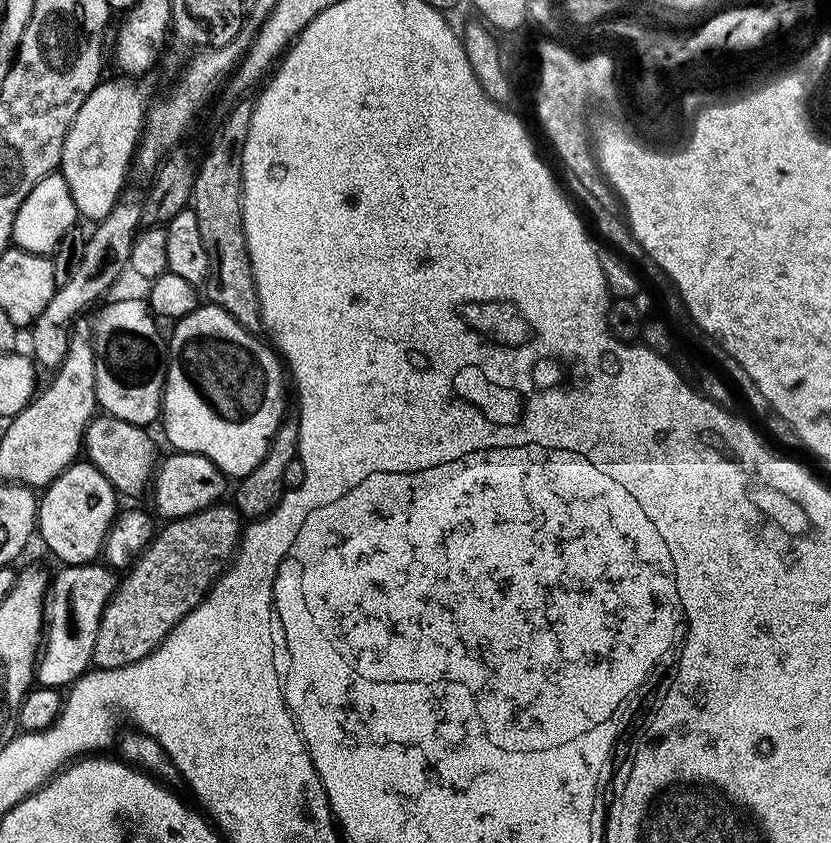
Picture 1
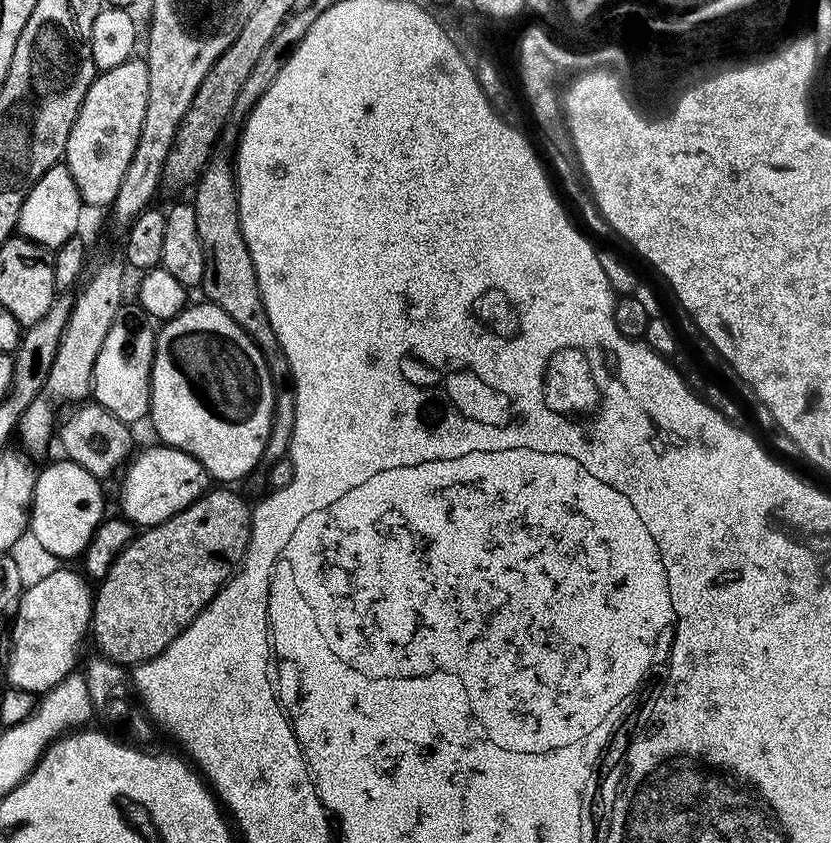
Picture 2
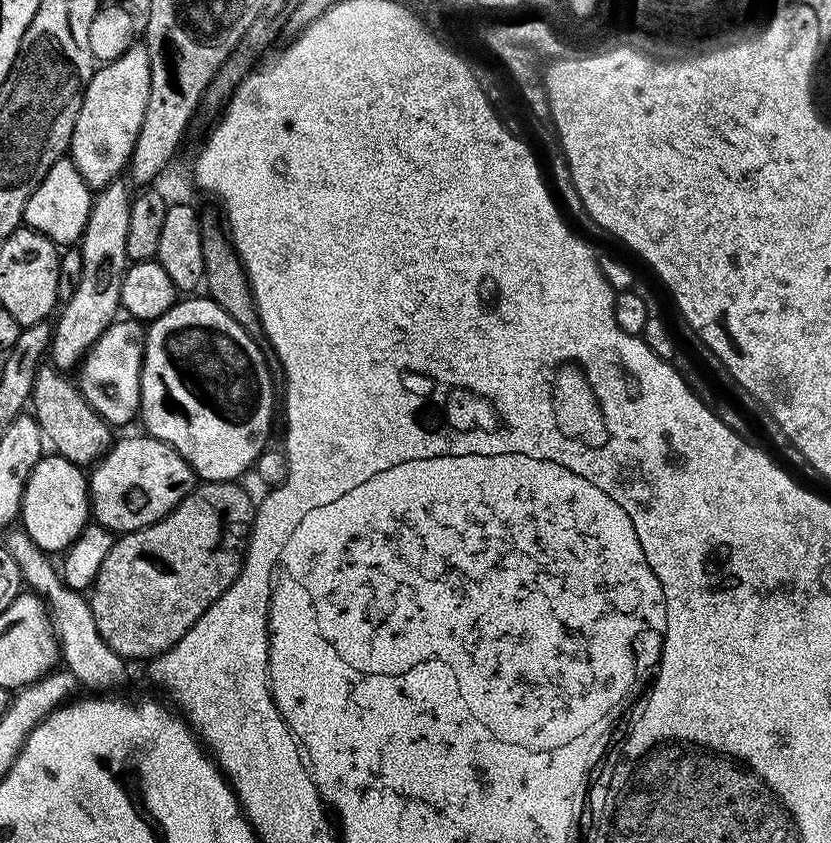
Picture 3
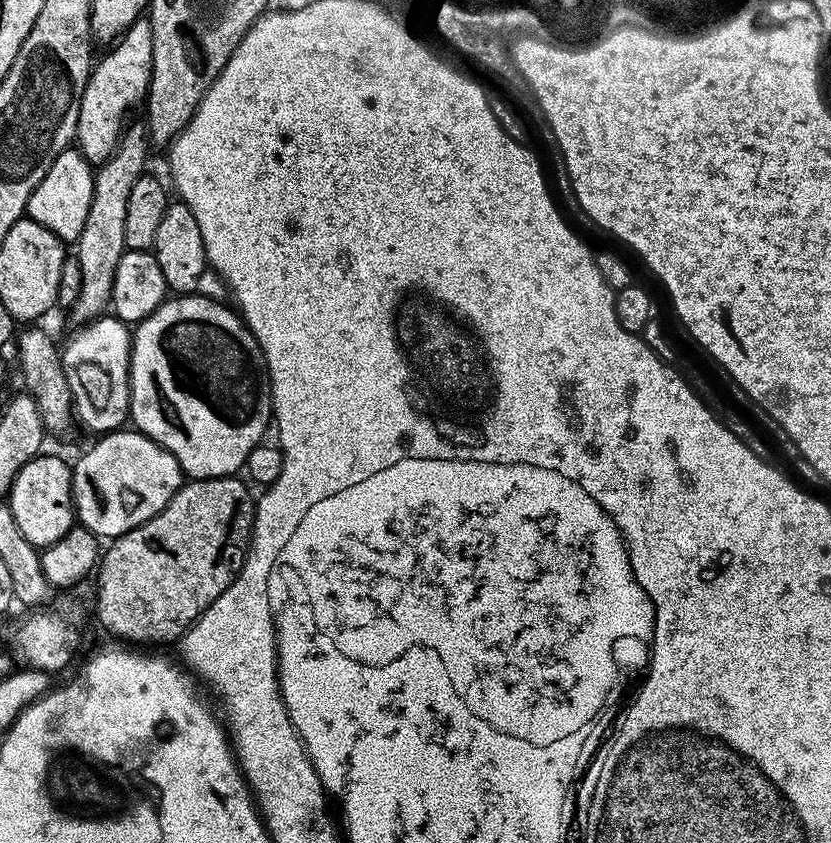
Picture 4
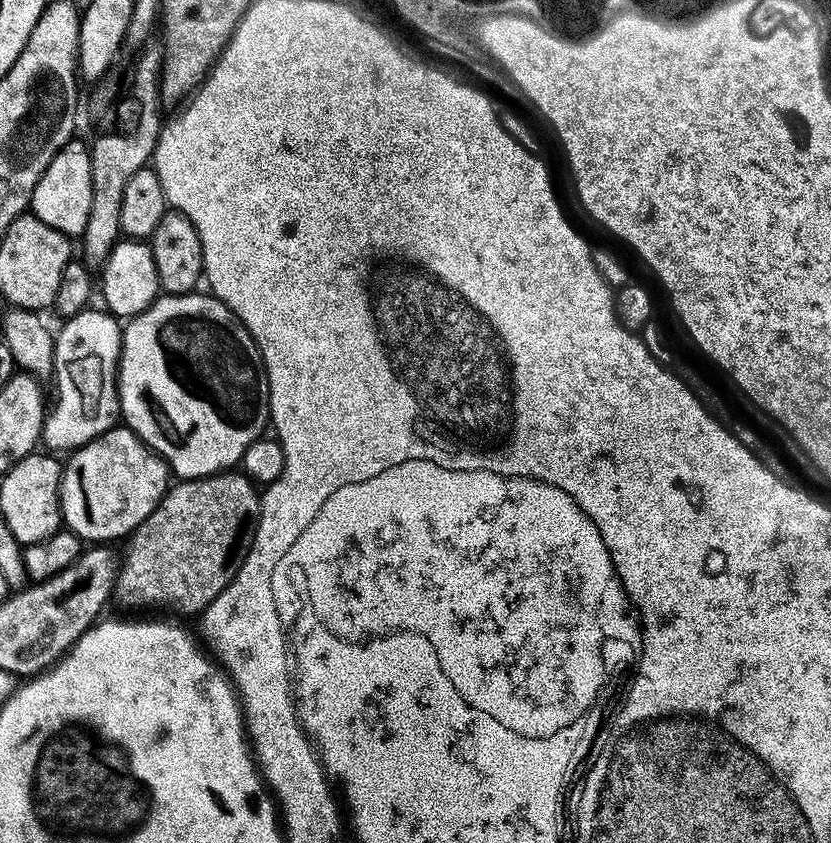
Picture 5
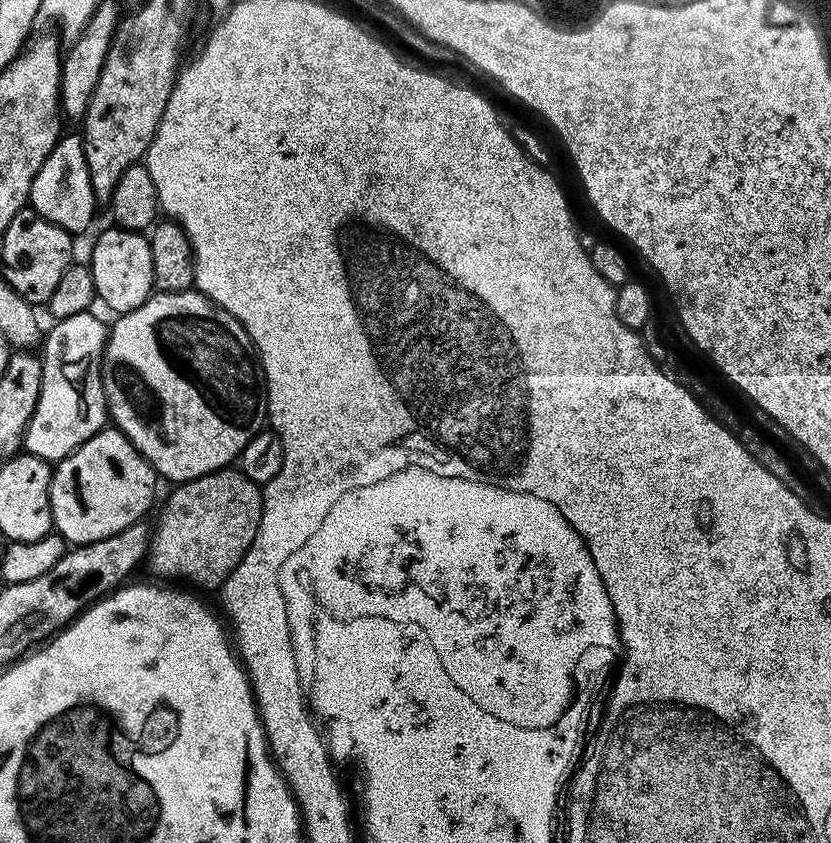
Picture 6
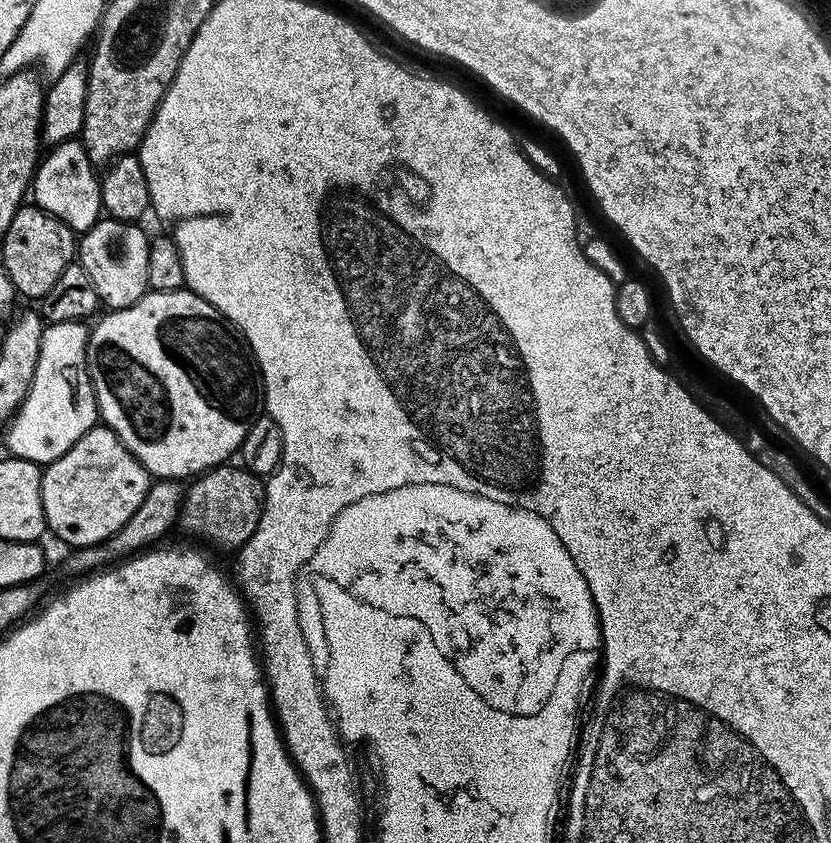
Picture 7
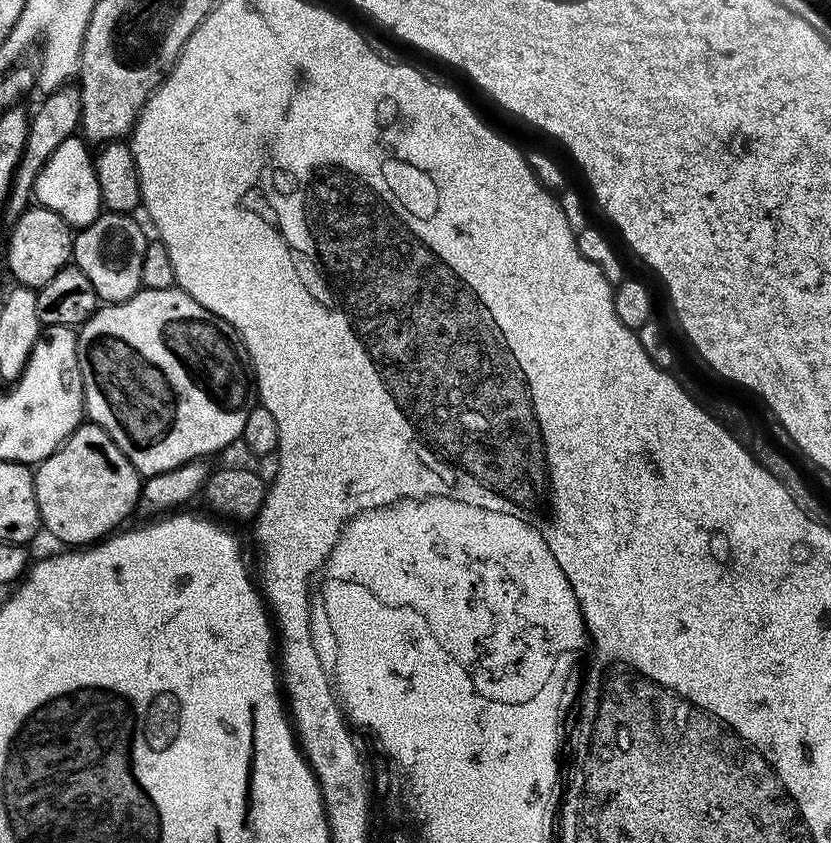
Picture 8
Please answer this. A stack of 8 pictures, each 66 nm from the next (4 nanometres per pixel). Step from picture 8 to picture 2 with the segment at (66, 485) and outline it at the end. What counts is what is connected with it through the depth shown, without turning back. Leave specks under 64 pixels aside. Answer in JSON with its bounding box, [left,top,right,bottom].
[119,447,210,529]

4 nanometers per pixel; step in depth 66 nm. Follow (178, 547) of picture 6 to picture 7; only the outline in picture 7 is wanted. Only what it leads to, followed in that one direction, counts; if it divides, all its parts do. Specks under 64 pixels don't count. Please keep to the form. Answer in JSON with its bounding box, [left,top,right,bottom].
[178,462,265,550]

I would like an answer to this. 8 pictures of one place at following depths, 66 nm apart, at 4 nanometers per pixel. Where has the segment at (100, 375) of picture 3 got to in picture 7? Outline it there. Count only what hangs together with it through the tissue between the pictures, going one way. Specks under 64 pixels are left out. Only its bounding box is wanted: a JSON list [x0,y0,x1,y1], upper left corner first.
[6,320,97,466]

